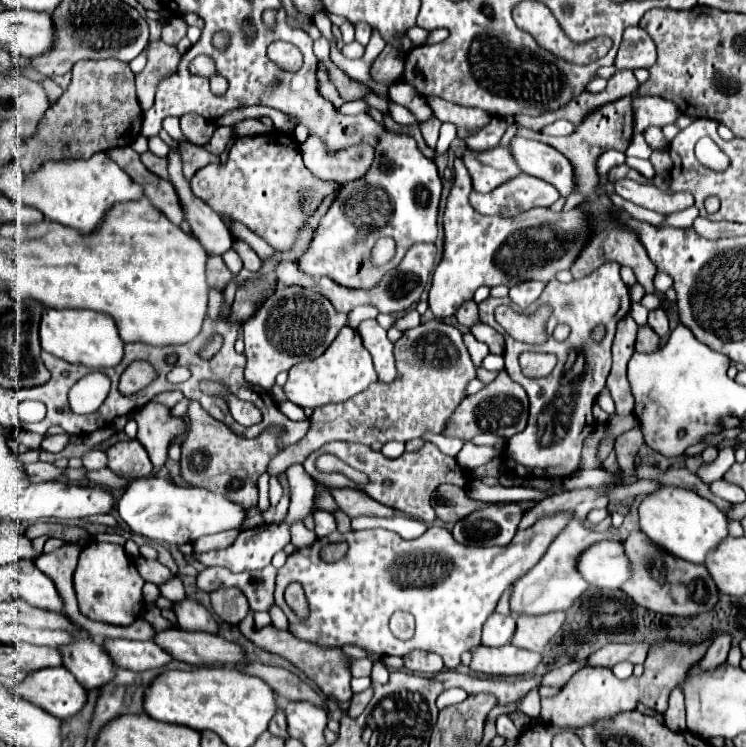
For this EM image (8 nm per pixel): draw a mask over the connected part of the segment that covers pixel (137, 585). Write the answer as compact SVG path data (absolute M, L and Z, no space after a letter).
M92 541L82 549L78 567L74 571L74 589L80 613L84 613L84 617L110 625L132 623L134 619L140 617L144 607L142 585L144 579L136 571L132 557L124 551L122 545Z

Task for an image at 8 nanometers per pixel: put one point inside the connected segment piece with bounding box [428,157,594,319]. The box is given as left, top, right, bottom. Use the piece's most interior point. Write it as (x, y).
(479, 250)

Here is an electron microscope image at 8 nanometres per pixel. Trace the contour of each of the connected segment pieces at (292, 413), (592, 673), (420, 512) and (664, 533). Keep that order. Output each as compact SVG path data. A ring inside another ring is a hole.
M284 401L284 403L280 403L278 407L280 407L280 411L282 411L288 419L292 419L292 421L302 421L302 419L306 419L304 411L302 411L298 405L294 405L292 401Z
M710 641L700 645L680 645L680 643L660 643L656 647L650 647L644 673L642 677L630 677L620 681L612 669L606 667L584 667L578 673L570 677L570 681L562 687L562 691L556 697L542 699L540 717L554 725L554 727L586 727L596 721L608 721L614 719L614 715L632 711L642 701L646 707L656 709L658 713L666 713L668 709L668 695L670 689L680 683L684 677L688 677L690 669L704 657Z
M336 441L336 443L328 443L324 447L320 447L318 451L314 451L302 465L304 469L308 471L308 475L312 475L314 481L318 481L320 485L328 487L328 489L360 489L354 481L350 481L346 475L342 473L320 473L316 471L314 467L314 461L318 455L322 453L332 453L336 457L340 457L342 461L346 461L350 467L358 469L358 471L364 471L368 477L370 477L370 483L366 487L362 487L362 491L366 495L370 495L372 499L376 499L378 503L382 505L388 505L396 511L402 511L414 519L420 519L424 523L434 523L436 521L436 513L434 509L430 507L430 493L436 489L436 485L442 485L442 483L454 483L454 485L460 485L460 487L466 487L466 483L470 481L470 473L466 469L462 469L456 461L456 457L450 457L450 455L444 455L436 445L432 443L426 443L420 451L416 453L402 453L398 459L386 459L380 451L372 451L370 447L366 445L360 445L360 443L344 443L344 441ZM384 479L390 479L392 481L392 487L384 487L382 481Z
M660 487L656 493L648 495L640 503L640 527L642 531L668 553L692 561L704 563L708 553L716 549L728 537L728 517L708 499L680 489L680 487Z

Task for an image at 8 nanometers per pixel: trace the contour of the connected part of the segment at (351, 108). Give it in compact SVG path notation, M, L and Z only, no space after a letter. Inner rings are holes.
M356 99L356 101L350 101L350 103L342 105L338 111L340 111L340 113L344 113L344 115L356 115L356 113L366 111L366 107L368 107L368 105L366 105L362 99Z

